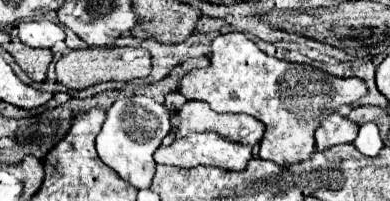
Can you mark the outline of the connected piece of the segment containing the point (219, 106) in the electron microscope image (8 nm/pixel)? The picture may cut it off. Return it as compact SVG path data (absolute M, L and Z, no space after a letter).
M237 31L215 37L211 49L211 65L185 73L177 91L187 99L207 101L217 113L247 113L259 119L265 125L259 157L281 167L309 159L315 153L315 129L341 105L367 95L367 85L359 77L335 77L311 65L271 57Z

